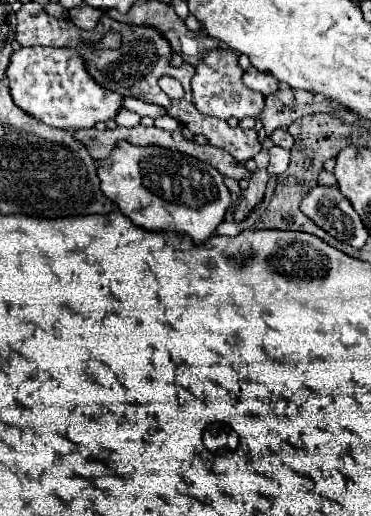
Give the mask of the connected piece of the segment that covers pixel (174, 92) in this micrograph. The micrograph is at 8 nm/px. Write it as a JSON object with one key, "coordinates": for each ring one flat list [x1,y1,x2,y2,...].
{"coordinates":[[170,76,161,77,158,85,171,99,179,100,184,96,184,89,181,83]]}

